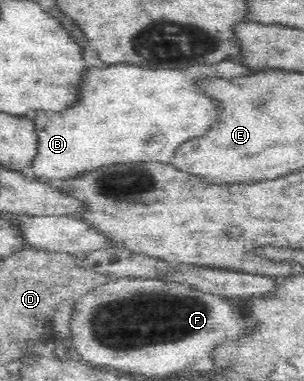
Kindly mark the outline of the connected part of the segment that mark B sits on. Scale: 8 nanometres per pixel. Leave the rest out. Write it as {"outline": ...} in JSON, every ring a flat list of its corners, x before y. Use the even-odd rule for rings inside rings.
{"outline":[[218,63,218,65,194,65,188,69,150,69,136,65,110,65,106,69,86,69,81,89,81,97,76,105,62,113,37,113,35,133,37,133,37,154,30,165,37,177,43,181,54,183,73,180,76,175,99,170,106,165,114,165,114,161,166,161,174,157,174,147,182,145,186,137,194,137,194,133,202,133,206,125,210,125,210,117,214,117,214,101,210,97,202,97,202,93,194,93,194,85,190,85,190,77,198,77,198,73,242,73,248,69,246,65,236,63]]}

